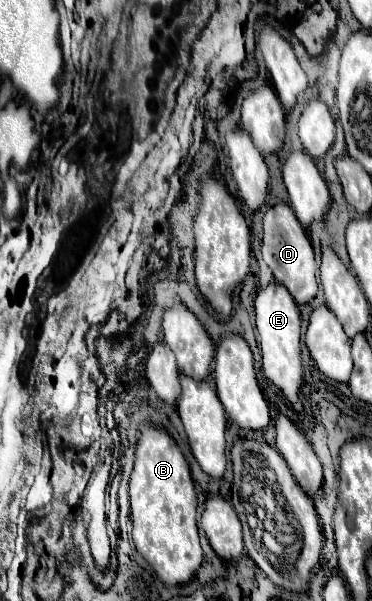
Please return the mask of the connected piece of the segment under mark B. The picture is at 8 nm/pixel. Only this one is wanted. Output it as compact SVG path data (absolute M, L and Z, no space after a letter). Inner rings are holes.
M143 425L135 449L135 467L129 481L129 501L135 549L153 567L165 585L183 585L203 563L197 533L197 495L189 465L173 437L153 425Z

